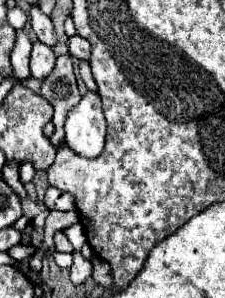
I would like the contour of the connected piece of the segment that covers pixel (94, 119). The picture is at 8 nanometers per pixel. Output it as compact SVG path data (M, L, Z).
M87 91L65 121L65 139L83 157L97 157L103 151L107 123L97 91Z

